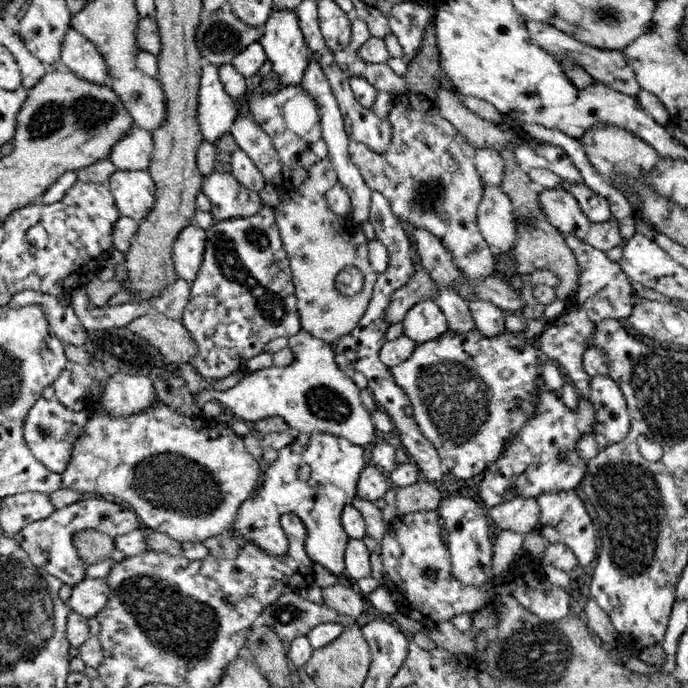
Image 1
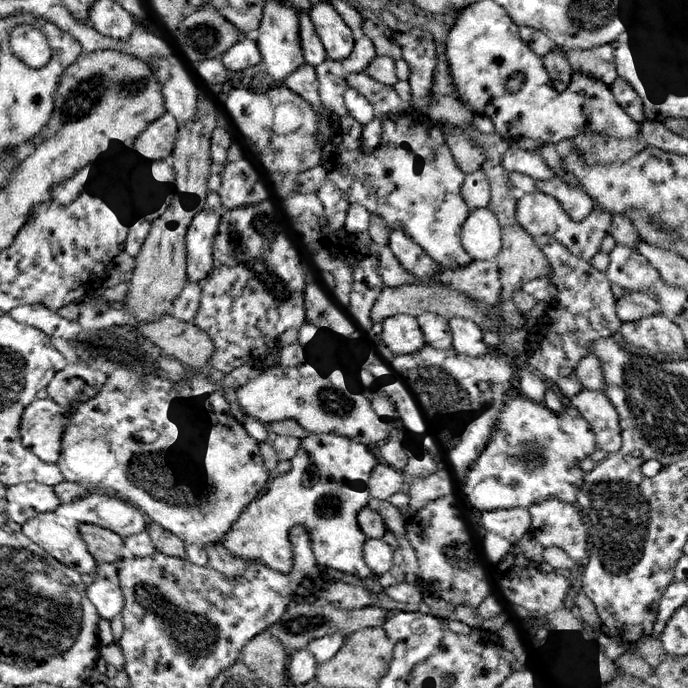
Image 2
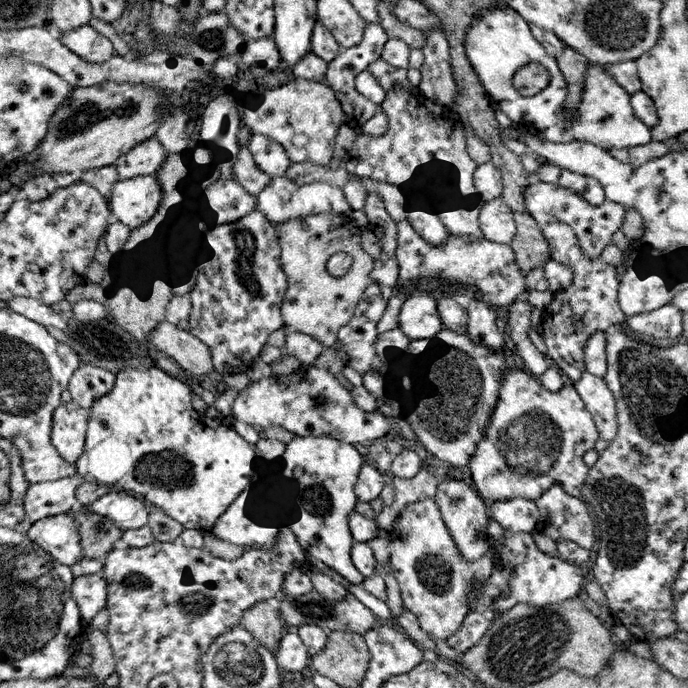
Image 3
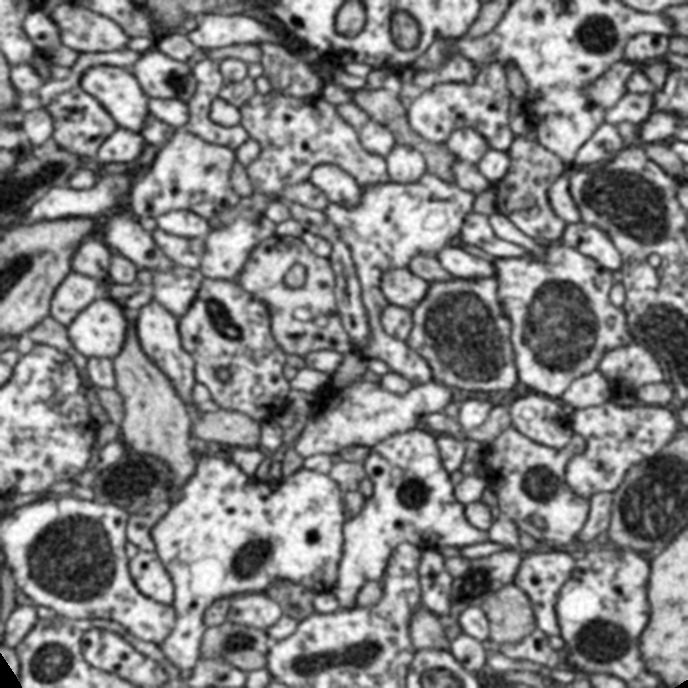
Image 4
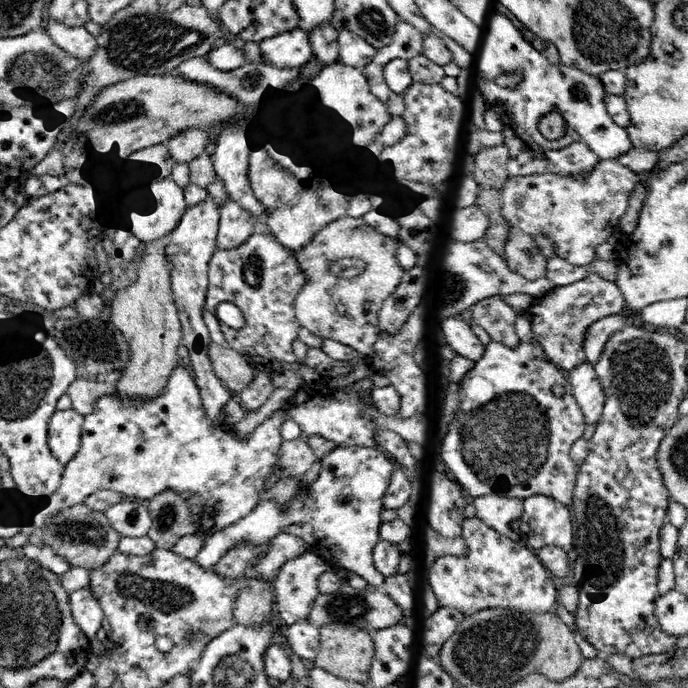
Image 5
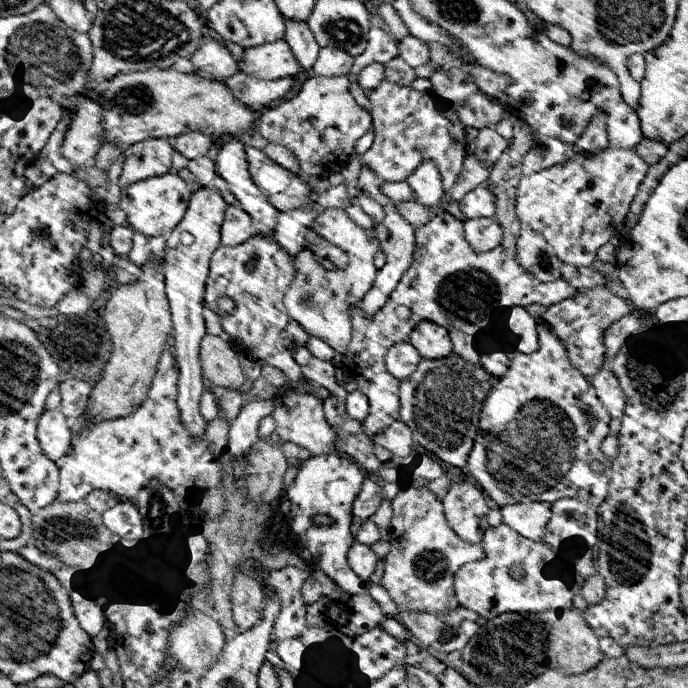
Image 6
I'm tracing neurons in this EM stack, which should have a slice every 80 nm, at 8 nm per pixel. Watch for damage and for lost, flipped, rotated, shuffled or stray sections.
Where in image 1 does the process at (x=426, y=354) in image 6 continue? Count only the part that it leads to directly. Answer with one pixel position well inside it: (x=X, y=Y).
(x=425, y=323)

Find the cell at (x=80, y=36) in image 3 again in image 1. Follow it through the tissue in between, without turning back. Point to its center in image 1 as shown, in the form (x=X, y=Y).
(x=79, y=56)

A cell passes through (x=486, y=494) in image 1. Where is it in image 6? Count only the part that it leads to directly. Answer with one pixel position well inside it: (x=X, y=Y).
(x=534, y=445)

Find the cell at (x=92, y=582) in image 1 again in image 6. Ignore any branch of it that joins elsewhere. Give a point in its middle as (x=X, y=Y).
(x=90, y=617)

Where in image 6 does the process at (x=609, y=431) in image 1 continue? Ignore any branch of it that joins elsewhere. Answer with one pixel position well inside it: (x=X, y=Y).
(x=606, y=384)

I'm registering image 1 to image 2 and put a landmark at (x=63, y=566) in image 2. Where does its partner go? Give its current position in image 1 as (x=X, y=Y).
(x=46, y=572)

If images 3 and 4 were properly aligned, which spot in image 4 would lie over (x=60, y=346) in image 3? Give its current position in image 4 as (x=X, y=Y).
(x=104, y=504)

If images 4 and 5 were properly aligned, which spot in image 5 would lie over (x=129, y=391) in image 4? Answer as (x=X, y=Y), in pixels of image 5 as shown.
(x=141, y=272)

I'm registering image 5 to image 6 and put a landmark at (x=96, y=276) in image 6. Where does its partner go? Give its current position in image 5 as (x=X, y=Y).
(x=100, y=280)

